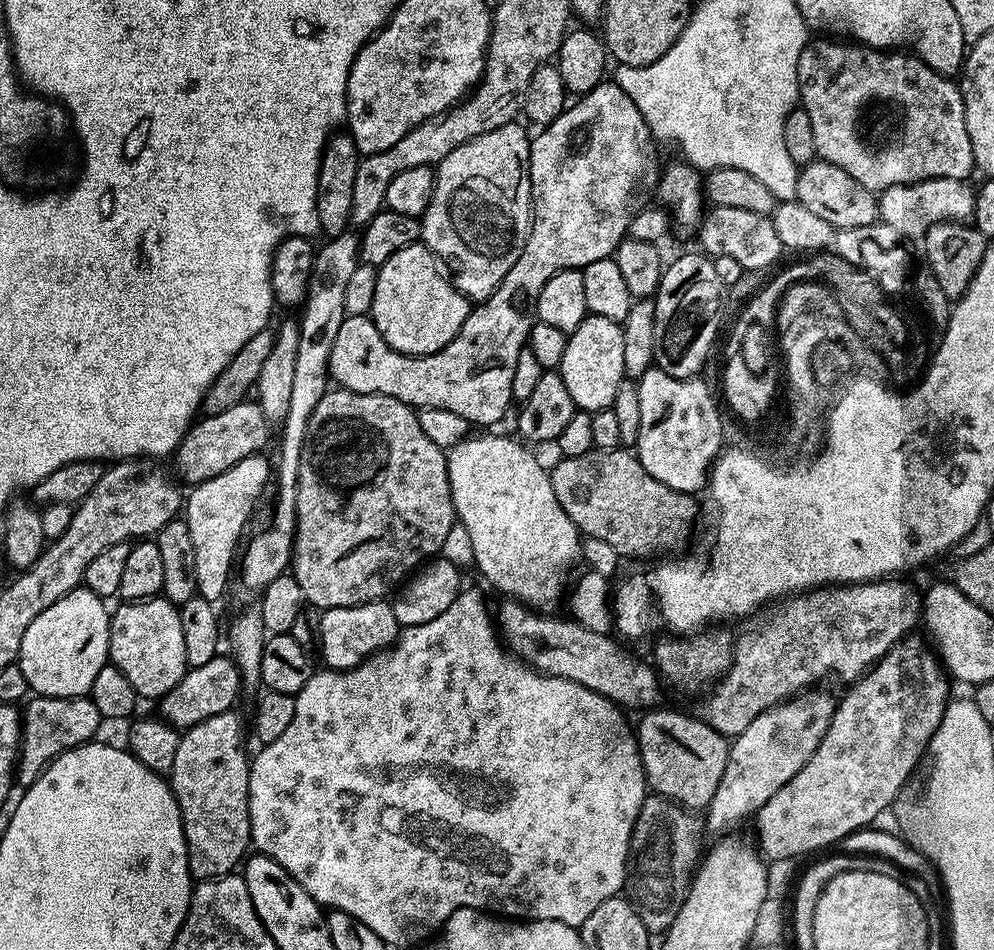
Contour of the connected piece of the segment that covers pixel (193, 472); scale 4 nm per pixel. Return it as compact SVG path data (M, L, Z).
M256 402L230 406L230 410L222 410L222 414L197 419L184 435L182 443L176 447L174 461L176 460L177 473L175 472L175 475L185 485L188 483L188 486L206 482L222 474L222 470L230 470L234 462L242 462L242 458L263 453L264 447L268 444L268 431L270 425L266 414L262 414L259 403Z

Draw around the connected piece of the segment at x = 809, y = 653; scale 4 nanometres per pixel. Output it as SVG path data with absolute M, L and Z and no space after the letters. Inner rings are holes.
M885 578L866 584L825 586L781 599L763 614L757 615L751 621L753 624L741 636L735 637L731 651L732 665L707 693L709 696L699 712L704 723L725 738L734 738L742 734L742 730L746 730L746 726L750 726L758 714L809 691L827 676L847 682L855 682L865 676L888 651L911 633L908 631L915 624L921 623L922 616L916 613L916 604L904 604L904 600L916 600L918 597L912 596L912 592L904 588L907 582L904 578Z

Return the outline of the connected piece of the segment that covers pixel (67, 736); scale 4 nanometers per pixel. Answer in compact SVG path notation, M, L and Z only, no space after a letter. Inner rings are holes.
M33 695L22 708L20 754L14 773L15 783L20 786L34 783L40 773L66 750L95 741L100 724L102 718L98 714L98 706L94 706L88 696Z

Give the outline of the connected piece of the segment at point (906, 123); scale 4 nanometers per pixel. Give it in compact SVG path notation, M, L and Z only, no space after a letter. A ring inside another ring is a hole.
M832 38L816 39L804 47L798 58L798 82L799 103L814 125L814 146L819 159L842 166L850 178L877 194L919 180L969 179L976 163L970 134L966 134L964 99L955 79L935 72L923 60L900 50L869 48L859 42L837 42Z

